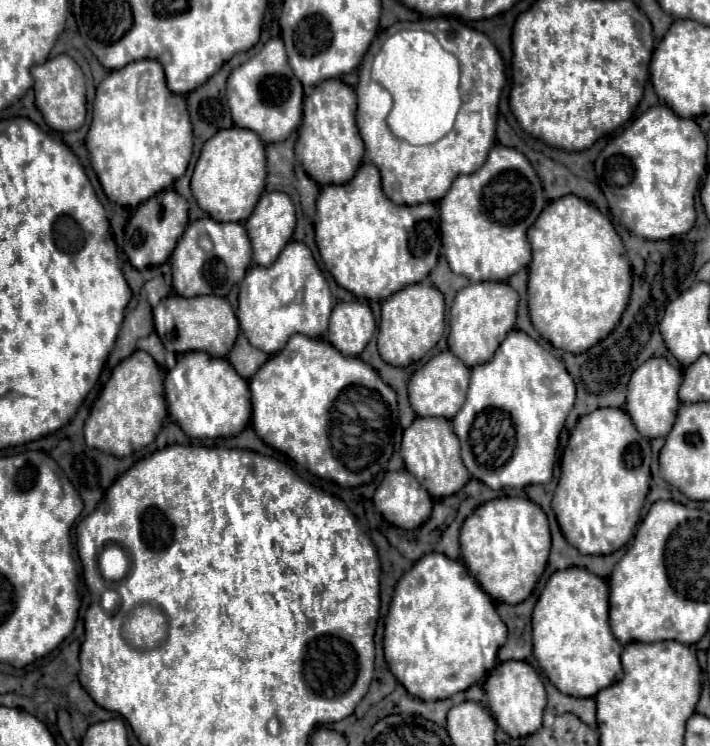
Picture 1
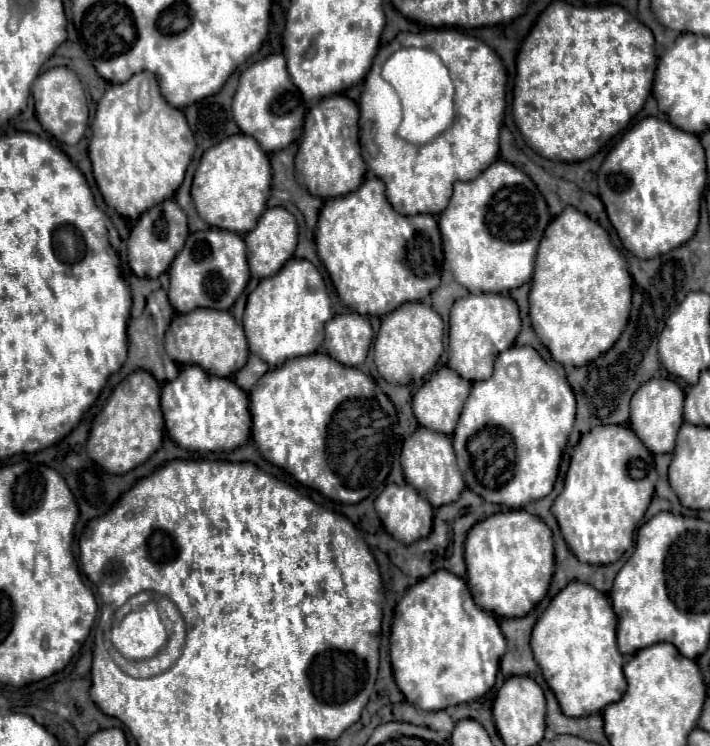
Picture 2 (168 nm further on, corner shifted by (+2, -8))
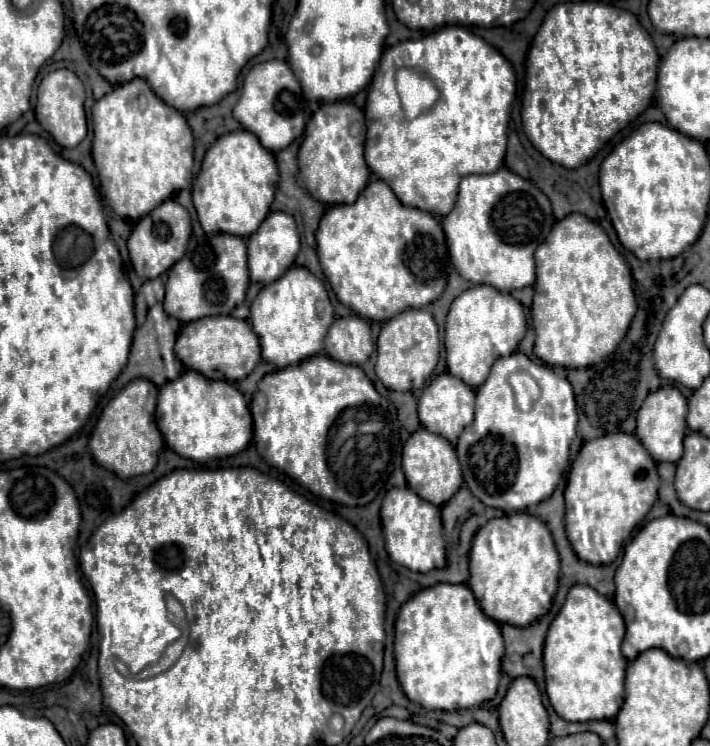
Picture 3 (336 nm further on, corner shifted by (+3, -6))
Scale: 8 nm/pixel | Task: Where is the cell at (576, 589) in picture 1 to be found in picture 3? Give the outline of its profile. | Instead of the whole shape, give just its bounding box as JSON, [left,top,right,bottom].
[545,585,627,721]

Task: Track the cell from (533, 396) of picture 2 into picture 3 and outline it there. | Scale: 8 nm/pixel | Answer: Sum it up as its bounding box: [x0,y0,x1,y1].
[457,353,577,513]

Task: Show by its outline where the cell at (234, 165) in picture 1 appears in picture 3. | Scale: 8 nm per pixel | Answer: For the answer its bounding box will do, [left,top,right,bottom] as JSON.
[193,131,279,237]

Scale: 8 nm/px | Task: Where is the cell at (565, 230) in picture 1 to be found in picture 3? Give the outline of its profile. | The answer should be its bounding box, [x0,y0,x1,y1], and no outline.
[533,213,637,367]

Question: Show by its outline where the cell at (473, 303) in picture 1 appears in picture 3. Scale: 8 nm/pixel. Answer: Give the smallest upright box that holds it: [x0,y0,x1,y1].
[445,285,527,389]

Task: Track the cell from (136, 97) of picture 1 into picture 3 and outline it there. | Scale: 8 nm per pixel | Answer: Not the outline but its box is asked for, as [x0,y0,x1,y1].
[93,79,193,221]

